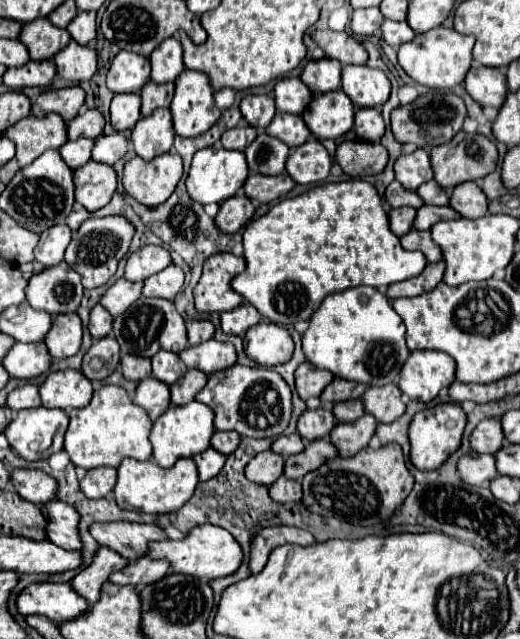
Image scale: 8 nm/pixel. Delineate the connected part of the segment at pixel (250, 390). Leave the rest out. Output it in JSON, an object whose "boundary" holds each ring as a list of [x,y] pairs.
{"boundary":[[[234,364],[232,368],[208,376],[208,384],[196,394],[196,400],[214,410],[216,430],[236,430],[250,438],[276,438],[284,432],[292,414],[292,392],[284,378],[270,368],[250,368]]]}

